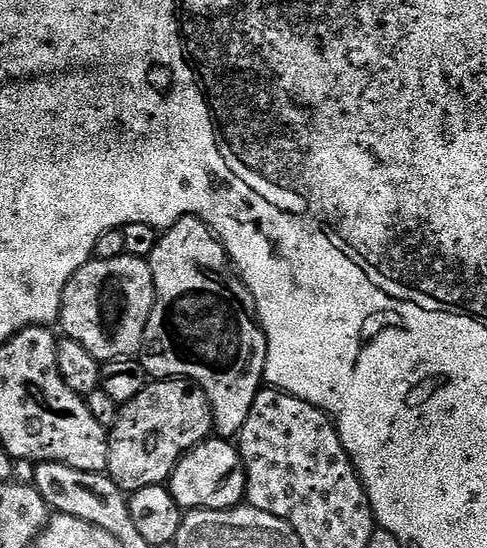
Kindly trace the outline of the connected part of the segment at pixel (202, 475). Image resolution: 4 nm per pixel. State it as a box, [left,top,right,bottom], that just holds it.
[168,439,246,509]

